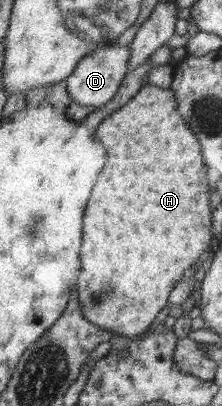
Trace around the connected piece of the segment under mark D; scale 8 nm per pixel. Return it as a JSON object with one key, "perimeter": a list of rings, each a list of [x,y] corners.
{"perimeter":[[[101,44],[93,53],[81,58],[75,70],[64,80],[69,96],[80,105],[95,109],[106,105],[115,96],[122,80],[128,73],[130,49],[128,45]]]}

